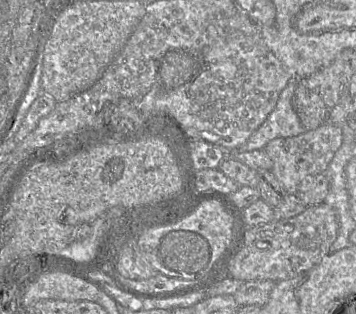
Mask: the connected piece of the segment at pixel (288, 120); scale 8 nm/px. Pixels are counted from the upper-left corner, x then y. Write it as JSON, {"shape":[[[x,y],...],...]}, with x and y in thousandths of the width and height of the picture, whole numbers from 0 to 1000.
{"shape":[[[834,252],[815,255],[792,287],[767,354],[736,398],[660,484],[739,475],[761,446],[812,439],[860,420],[820,334]]]}

